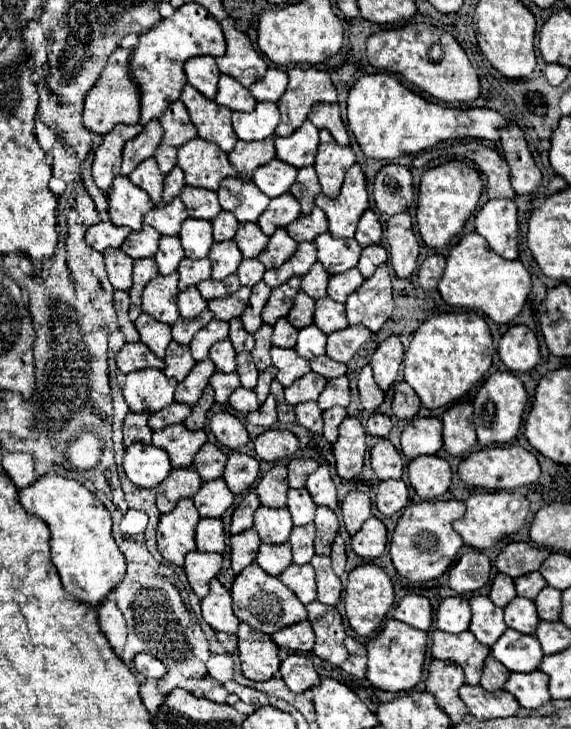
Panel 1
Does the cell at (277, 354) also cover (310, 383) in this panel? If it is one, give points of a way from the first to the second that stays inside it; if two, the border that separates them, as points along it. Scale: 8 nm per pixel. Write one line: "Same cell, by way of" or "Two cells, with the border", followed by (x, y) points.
Two cells, with the border (285, 388), (290, 387), (296, 379), (300, 379), (300, 377), (303, 377), (311, 370)

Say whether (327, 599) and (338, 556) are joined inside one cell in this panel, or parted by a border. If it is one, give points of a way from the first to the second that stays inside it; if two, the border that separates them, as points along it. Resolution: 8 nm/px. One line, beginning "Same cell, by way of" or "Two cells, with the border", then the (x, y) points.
Two cells, with the border (330, 556), (332, 569), (334, 570), (334, 573), (338, 577), (340, 577)

